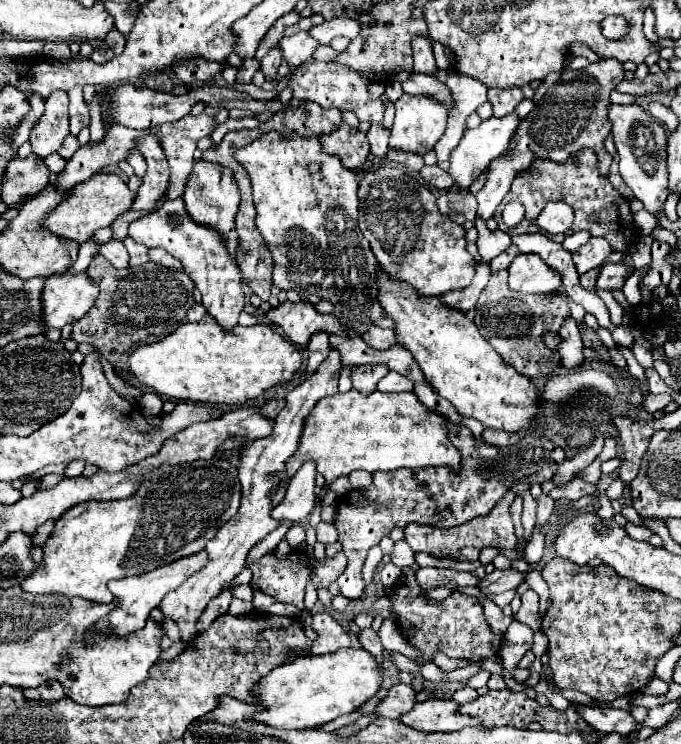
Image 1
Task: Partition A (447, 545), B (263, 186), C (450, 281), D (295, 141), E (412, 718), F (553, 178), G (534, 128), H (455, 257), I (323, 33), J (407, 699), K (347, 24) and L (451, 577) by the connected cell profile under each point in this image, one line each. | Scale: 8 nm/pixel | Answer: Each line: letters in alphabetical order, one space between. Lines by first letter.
A
B D
C H
E
F
G
I K
J
L

